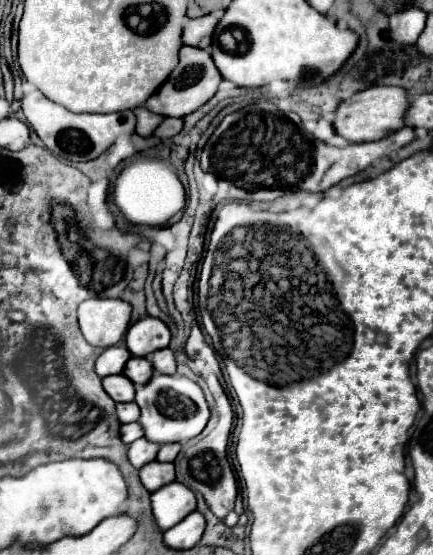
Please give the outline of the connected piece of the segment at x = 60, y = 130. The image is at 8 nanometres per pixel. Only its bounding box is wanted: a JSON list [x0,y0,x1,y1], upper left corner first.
[22,90,136,162]

